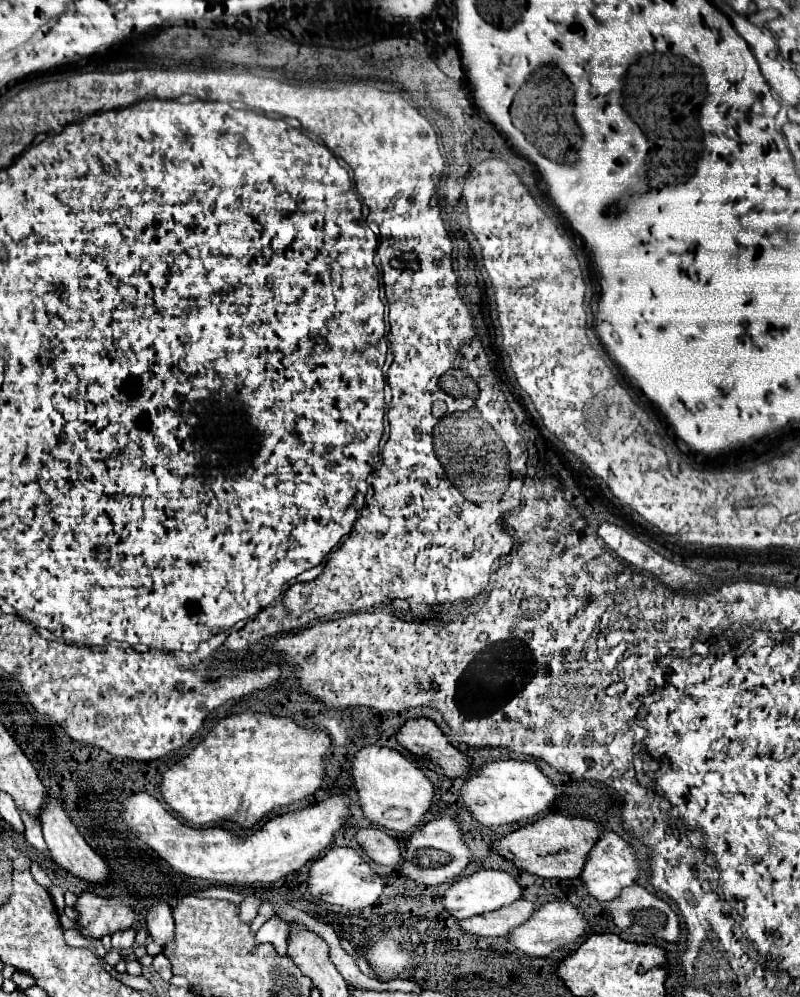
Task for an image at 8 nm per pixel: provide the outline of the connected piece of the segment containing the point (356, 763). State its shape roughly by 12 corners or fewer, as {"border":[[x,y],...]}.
{"border":[[378,745],[352,761],[364,817],[412,831],[432,805],[430,779]]}

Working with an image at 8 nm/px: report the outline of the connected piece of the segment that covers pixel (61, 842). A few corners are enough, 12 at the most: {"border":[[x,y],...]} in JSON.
{"border":[[46,799],[40,825],[62,871],[92,885],[108,865],[86,845],[58,799]]}

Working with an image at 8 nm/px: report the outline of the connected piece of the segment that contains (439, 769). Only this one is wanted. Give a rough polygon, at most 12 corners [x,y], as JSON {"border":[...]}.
{"border":[[408,719],[396,741],[420,767],[462,777],[470,759],[430,719]]}

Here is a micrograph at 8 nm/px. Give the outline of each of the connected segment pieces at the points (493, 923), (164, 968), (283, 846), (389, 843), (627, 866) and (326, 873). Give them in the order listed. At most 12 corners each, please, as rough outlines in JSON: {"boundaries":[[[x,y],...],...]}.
{"boundaries":[[[518,899],[458,921],[462,933],[504,937],[536,907]],[[166,955],[154,957],[154,971],[170,981],[170,961]],[[148,793],[130,833],[176,873],[276,883],[328,849],[348,797],[272,817],[246,839],[188,827]],[[378,827],[358,829],[354,839],[370,861],[400,863],[398,841]],[[604,831],[588,853],[582,885],[598,901],[636,883],[634,849]],[[348,847],[314,861],[306,887],[314,899],[360,911],[384,881]]]}

